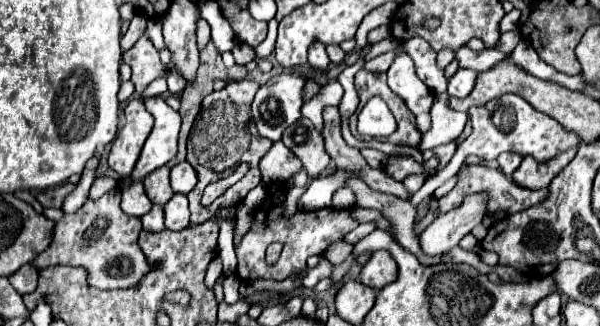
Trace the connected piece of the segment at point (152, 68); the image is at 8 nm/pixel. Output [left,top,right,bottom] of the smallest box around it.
[122,35,168,95]

